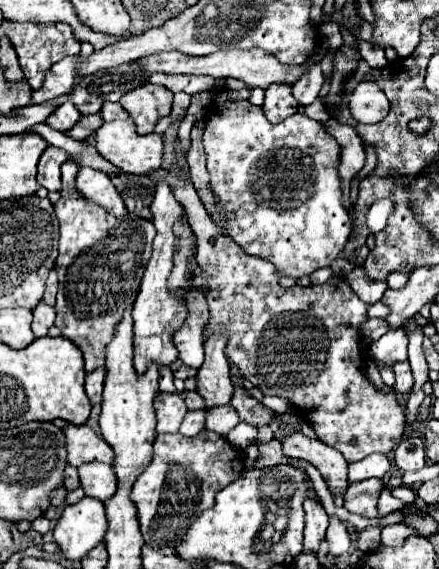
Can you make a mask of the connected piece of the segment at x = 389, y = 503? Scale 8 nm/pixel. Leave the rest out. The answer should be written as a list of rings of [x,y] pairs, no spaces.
[[[384,487],[384,491],[380,493],[380,501],[378,501],[378,519],[388,517],[392,511],[402,509],[402,507],[406,507],[406,503],[394,499],[390,493],[390,487]]]

